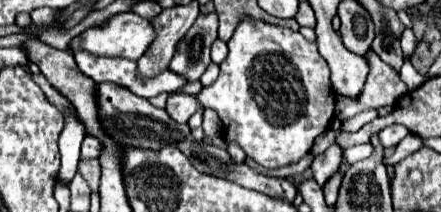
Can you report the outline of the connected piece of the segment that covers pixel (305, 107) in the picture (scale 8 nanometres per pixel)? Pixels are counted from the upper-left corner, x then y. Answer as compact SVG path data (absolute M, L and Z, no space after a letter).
M243 17L227 43L227 59L219 65L221 73L217 81L197 95L203 107L215 109L223 123L223 141L237 143L247 157L265 169L279 169L297 163L305 157L323 131L327 131L335 115L335 91L329 81L327 61L319 55L317 45L309 43L301 33L287 27L255 21Z

